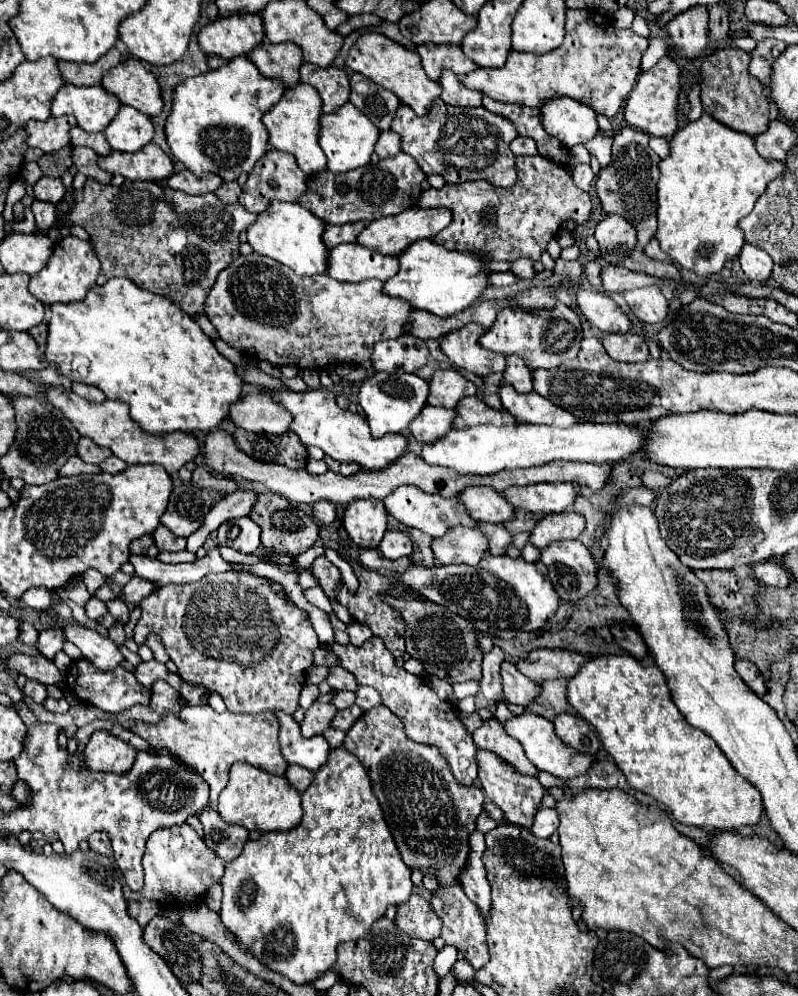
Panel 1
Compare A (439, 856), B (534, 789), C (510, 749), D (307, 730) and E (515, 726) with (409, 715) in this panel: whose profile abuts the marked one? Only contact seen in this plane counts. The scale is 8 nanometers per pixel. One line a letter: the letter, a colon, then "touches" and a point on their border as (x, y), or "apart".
A: touches (428, 744)
B: touches (478, 765)
C: touches (474, 741)
D: apart
E: apart

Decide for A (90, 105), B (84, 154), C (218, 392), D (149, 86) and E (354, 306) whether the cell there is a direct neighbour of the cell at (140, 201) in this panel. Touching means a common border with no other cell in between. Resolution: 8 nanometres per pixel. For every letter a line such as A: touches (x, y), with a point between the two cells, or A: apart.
A: apart
B: touches (97, 180)
C: touches (150, 292)
D: apart
E: touches (214, 282)

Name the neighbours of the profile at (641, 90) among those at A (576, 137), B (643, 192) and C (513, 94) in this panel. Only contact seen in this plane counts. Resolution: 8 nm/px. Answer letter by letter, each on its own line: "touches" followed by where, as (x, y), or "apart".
A: apart
B: touches (640, 130)
C: touches (630, 91)

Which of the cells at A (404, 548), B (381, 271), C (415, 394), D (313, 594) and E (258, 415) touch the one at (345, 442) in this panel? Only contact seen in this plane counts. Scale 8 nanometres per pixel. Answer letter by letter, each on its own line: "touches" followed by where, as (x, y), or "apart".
A: apart
B: apart
C: touches (370, 429)
D: apart
E: touches (277, 405)

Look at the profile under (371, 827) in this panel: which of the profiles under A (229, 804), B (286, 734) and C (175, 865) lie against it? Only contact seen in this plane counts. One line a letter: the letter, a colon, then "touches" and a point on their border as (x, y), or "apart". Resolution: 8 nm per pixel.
A: touches (298, 823)
B: touches (325, 762)
C: touches (223, 872)

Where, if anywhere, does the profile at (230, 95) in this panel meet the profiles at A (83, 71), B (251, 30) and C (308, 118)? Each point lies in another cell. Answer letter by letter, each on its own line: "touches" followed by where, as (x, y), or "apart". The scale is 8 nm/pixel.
A: apart
B: touches (237, 56)
C: touches (265, 112)

